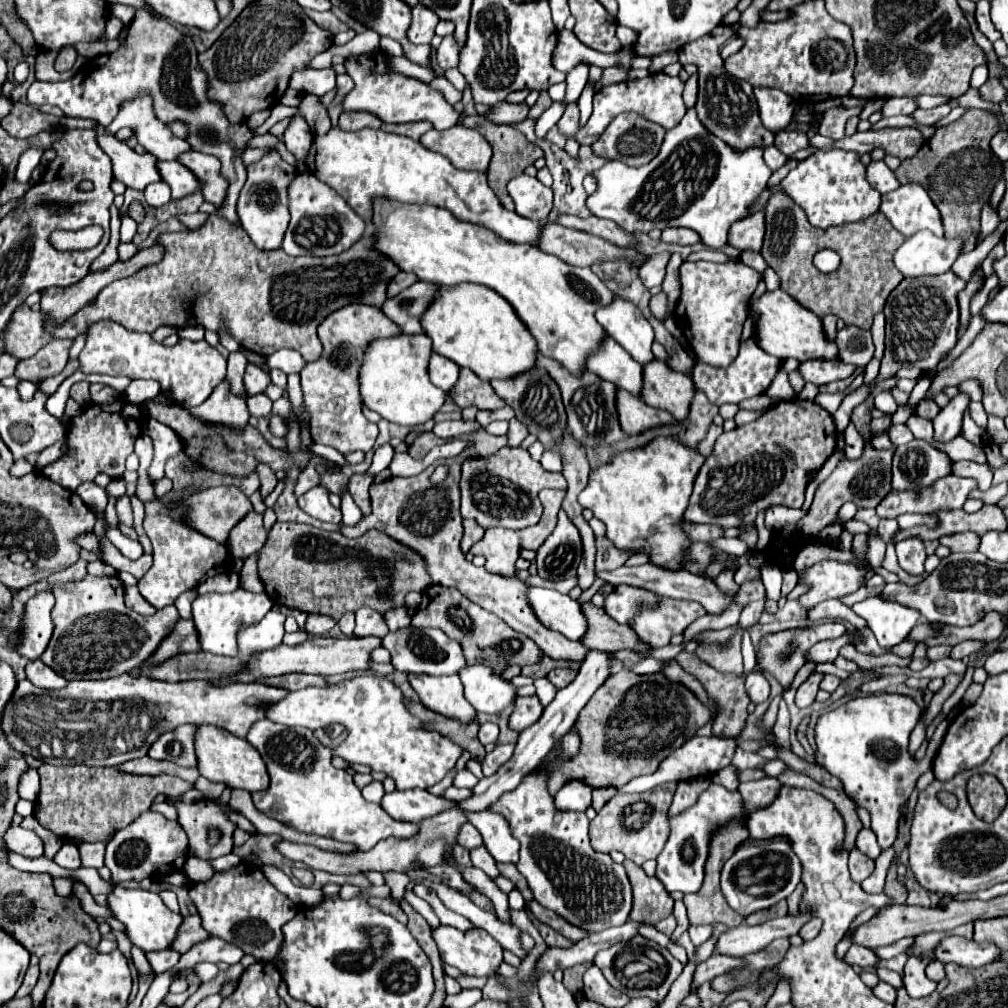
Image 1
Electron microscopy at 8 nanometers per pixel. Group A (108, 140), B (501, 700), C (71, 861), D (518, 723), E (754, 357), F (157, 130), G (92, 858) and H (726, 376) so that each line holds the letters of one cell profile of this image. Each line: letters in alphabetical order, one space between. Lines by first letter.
A
B
C
D
E H
F
G

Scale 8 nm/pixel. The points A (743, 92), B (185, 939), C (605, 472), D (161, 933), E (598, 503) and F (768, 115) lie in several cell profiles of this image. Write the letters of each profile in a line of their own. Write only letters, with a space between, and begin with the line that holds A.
A
B
C E
D
F

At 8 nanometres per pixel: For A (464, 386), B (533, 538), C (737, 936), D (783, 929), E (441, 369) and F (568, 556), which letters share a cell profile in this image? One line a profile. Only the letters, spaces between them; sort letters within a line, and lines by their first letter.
A
B
C D
E
F

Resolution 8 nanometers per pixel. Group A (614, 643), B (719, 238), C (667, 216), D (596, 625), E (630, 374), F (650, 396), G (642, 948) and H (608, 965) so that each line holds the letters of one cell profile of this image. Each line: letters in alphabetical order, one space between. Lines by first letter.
A D
B C
E
F
G H

